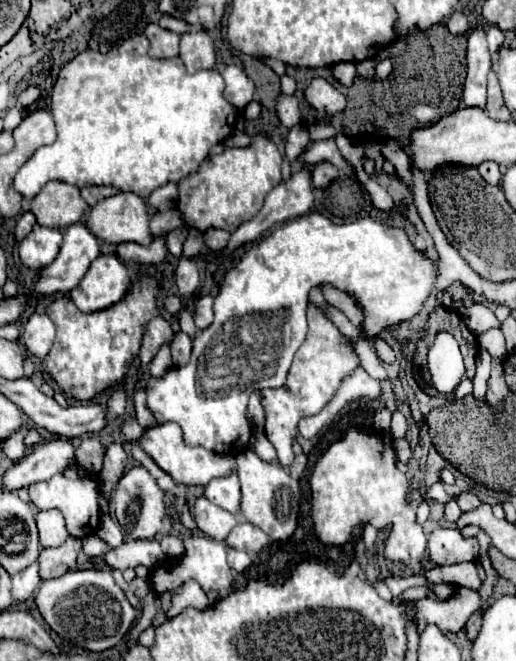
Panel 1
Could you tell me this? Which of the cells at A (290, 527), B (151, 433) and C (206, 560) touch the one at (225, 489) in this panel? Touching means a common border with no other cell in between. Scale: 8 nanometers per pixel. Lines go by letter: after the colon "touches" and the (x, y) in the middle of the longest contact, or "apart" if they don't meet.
A: touches (240, 494)
B: touches (220, 477)
C: apart

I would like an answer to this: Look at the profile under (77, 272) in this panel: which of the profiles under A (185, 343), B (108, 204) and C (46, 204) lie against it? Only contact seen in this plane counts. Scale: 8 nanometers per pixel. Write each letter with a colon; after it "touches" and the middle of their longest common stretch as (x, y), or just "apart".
A: apart
B: touches (90, 231)
C: touches (73, 223)

